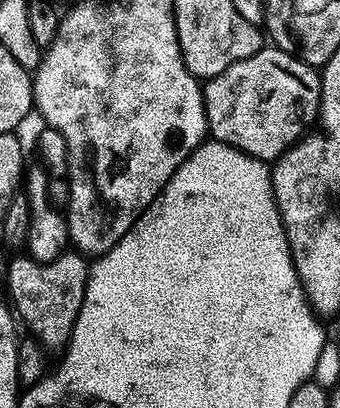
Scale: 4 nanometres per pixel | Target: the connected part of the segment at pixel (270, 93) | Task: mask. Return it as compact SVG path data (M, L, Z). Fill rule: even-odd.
M265 48L246 60L230 64L226 72L207 79L202 89L208 134L215 141L240 150L249 158L259 158L265 164L275 163L288 147L295 146L311 127L308 125L317 121L320 112L320 74L295 54L279 48Z

